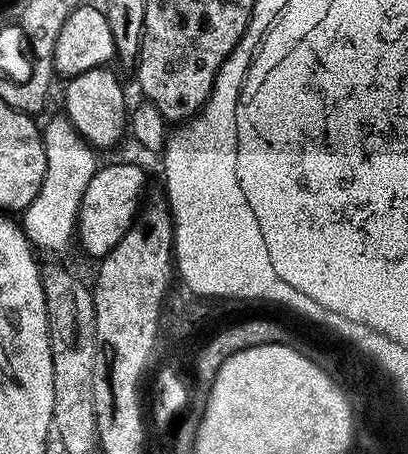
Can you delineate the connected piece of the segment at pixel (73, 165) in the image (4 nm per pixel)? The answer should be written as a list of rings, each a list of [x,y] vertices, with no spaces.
[[[66,115],[53,117],[47,125],[42,125],[41,131],[45,146],[45,182],[41,182],[37,198],[33,198],[28,208],[23,209],[21,227],[40,253],[63,252],[76,239],[75,223],[81,206],[81,194],[85,194],[85,186],[89,186],[89,178],[93,178],[95,173],[97,152],[72,126]]]

